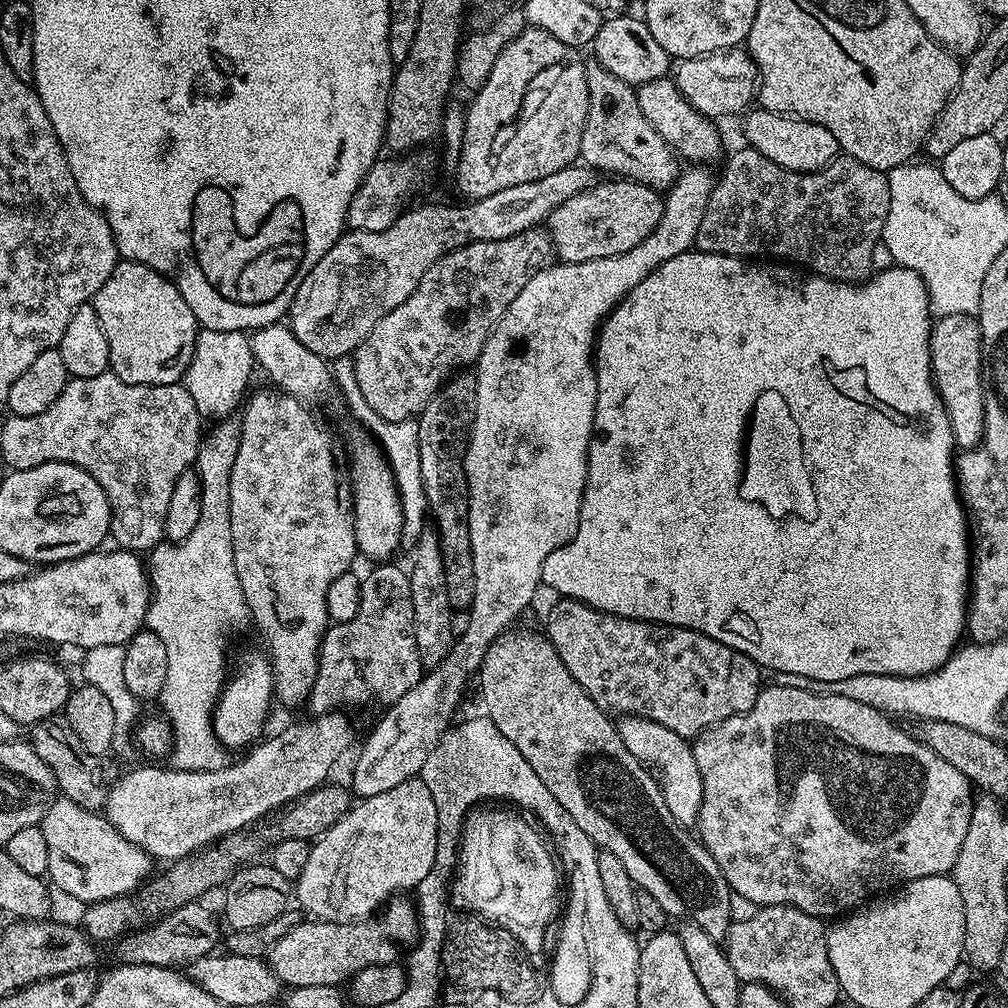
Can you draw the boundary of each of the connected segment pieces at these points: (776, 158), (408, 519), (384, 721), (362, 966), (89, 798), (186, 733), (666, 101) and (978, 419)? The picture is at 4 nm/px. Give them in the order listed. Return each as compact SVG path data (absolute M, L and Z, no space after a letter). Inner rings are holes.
M755 111L743 117L747 147L758 150L758 154L766 154L770 162L778 162L778 166L795 172L819 172L841 155L838 138L834 138L826 126L778 112Z
M338 356L331 361L330 367L335 387L338 392L340 388L345 402L348 403L349 410L352 411L360 426L367 429L372 439L380 445L381 450L384 452L384 457L388 460L390 470L394 474L396 489L400 495L402 518L404 519L404 536L408 538L419 536L426 528L424 516L426 520L428 499L422 482L422 458L418 454L418 426L416 425L416 420L390 422L378 414L374 414L374 410L370 410L370 405L367 404L366 398L362 395L362 390L358 387L358 378L354 374L352 356Z
M688 166L681 171L679 180L671 188L667 189L664 196L664 213L658 222L658 226L638 246L634 246L634 250L626 250L622 254L611 256L610 258L594 258L590 262L582 262L581 264L553 262L549 268L540 269L538 274L534 274L534 278L530 278L526 282L526 286L522 286L518 298L514 298L514 302L510 302L506 314L502 314L502 318L495 324L492 328L492 333L486 338L486 342L480 351L480 357L477 358L474 365L476 413L472 419L472 433L468 436L468 449L464 455L464 473L468 479L470 550L474 554L474 598L472 599L472 607L467 609L466 612L468 625L465 626L464 633L461 636L459 633L453 639L450 654L446 654L446 658L439 666L427 669L426 674L421 676L420 681L410 690L406 690L406 694L402 694L402 698L398 698L398 702L389 704L383 709L384 717L373 726L372 733L365 738L364 745L360 748L360 757L357 758L356 765L352 768L352 784L350 783L350 788L357 797L363 798L374 794L386 794L386 790L394 790L394 786L399 786L402 782L419 777L426 758L430 758L434 746L438 746L438 742L444 737L445 732L448 731L453 723L452 715L455 714L456 707L459 706L460 699L464 696L464 687L468 684L468 672L472 672L472 674L479 673L480 664L484 661L486 650L503 632L515 625L512 623L527 610L528 603L536 596L536 591L542 588L546 558L554 549L562 547L563 544L568 543L575 536L576 528L580 524L580 510L584 507L584 490L588 486L588 448L593 442L594 429L596 427L598 382L596 381L597 369L594 367L594 349L600 325L624 301L624 297L628 295L628 292L634 290L634 286L638 286L638 282L642 282L642 278L646 278L654 270L658 270L658 266L670 262L670 258L678 258L678 254L693 251L698 238L698 226L702 226L702 218L706 218L706 206L710 206L714 172L711 172L708 168L711 167ZM527 444L532 448L536 448L536 460L531 460L530 457L523 456L520 453L520 448L526 447Z
M397 894L366 920L358 920L351 924L335 924L329 920L313 919L311 922L300 923L284 938L274 942L273 948L267 952L266 959L273 974L280 979L281 985L288 988L343 985L351 980L354 974L358 974L358 970L366 970L366 966L397 963L401 959L400 951L403 948L411 949L419 939L420 914L417 905L407 895Z
M63 718L33 724L30 732L32 732L30 737L32 749L36 751L38 758L42 758L42 762L46 762L46 766L50 766L63 799L74 802L87 812L103 809L108 801L108 789L118 779L118 771L116 772L115 766L111 764L111 759L91 756L82 746L82 742L78 742L78 734L70 730L70 726Z
M225 418L211 425L212 429L203 433L200 441L200 449L196 455L194 471L202 482L202 511L198 517L198 523L194 525L194 531L186 534L186 538L179 542L161 542L151 549L146 560L146 567L152 582L152 600L148 603L148 618L146 621L147 631L158 634L162 638L162 643L166 646L166 682L162 686L158 697L158 704L161 704L163 715L167 717L172 725L172 750L170 753L171 767L177 768L180 772L209 772L225 767L229 763L229 753L223 744L216 738L216 733L212 730L212 713L216 711L216 701L220 699L220 692L226 683L226 668L224 672L224 635L239 622L248 616L248 607L242 594L242 582L236 573L234 566L234 542L230 542L230 470L234 470L234 458L238 458L238 446L240 445L240 422L236 418Z
M668 76L654 78L636 88L636 97L638 106L642 106L642 114L646 114L650 126L654 126L658 134L662 134L662 138L672 147L677 157L685 161L688 159L688 162L712 162L708 160L721 159L722 147L717 121L690 106L690 102L685 100L684 95L678 90L675 79Z
M948 314L932 325L932 379L952 423L957 449L968 450L984 434L984 373L980 367L980 321L976 316Z

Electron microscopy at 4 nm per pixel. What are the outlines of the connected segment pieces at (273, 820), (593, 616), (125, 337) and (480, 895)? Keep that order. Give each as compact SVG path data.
M333 782L325 783L315 788L306 796L299 796L291 804L279 809L275 814L241 830L231 832L220 837L214 846L205 846L199 852L191 852L175 861L176 877L172 884L152 884L141 887L137 894L115 896L110 900L100 900L99 903L85 907L82 927L93 942L110 940L114 936L120 938L129 930L139 930L149 922L155 922L161 916L173 912L182 904L191 904L199 901L200 896L207 892L223 889L228 879L239 872L241 868L255 864L263 854L271 853L278 842L298 838L309 842L323 836L330 826L334 826L344 817L354 803L354 796L347 787L339 788Z
M560 598L555 602L557 604L548 612L548 629L546 629L548 640L554 646L558 658L562 658L566 670L570 670L570 674L574 674L574 682L578 682L578 686L582 686L582 690L586 690L586 694L590 694L590 698L594 698L596 705L606 713L617 714L616 712L620 712L621 717L640 716L643 720L653 720L662 726L666 726L666 730L674 730L674 734L685 738L695 738L700 733L707 732L714 725L721 724L726 718L734 718L738 714L750 710L750 706L754 706L754 702L758 698L762 687L762 681L760 681L762 669L760 665L752 661L746 654L742 654L738 650L734 650L698 630L679 628L669 624L652 624L648 620L622 618L609 612L600 612L597 608L592 608L588 604L567 598Z
M121 259L106 278L102 290L94 298L98 322L102 322L102 334L106 334L106 346L110 346L109 369L127 384L178 384L181 383L192 361L198 325L186 298L172 281L150 270L145 264Z
M476 806L465 816L462 825L462 835L458 851L464 855L464 864L455 871L460 884L450 884L456 896L451 905L460 911L467 912L469 908L480 908L482 917L494 918L504 926L512 928L537 928L547 925L552 915L555 915L556 896L560 874L546 845L540 841L540 836L523 820L523 815L509 810L504 806Z

